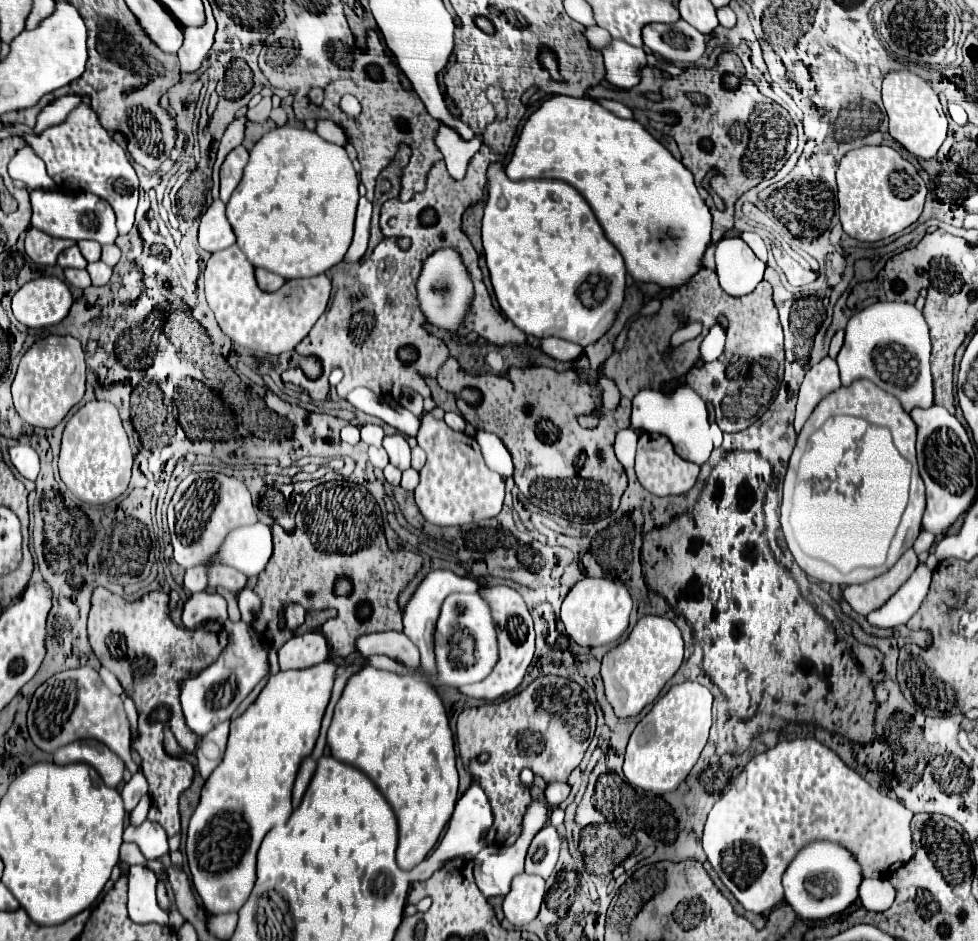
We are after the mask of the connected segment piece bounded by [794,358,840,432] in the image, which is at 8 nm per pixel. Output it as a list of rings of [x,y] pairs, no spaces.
[[[824,358],[806,372],[806,378],[798,394],[798,404],[796,404],[796,420],[794,420],[796,432],[802,430],[804,422],[812,414],[812,410],[818,406],[818,402],[838,388],[840,388],[840,378],[838,378],[836,360]]]

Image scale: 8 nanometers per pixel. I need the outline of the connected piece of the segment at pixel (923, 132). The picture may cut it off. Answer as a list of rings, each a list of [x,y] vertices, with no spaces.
[[[908,70],[890,72],[884,76],[882,82],[882,100],[886,114],[890,118],[890,136],[898,140],[914,156],[934,158],[938,148],[946,140],[946,132],[942,132],[942,128],[928,128],[928,126],[948,126],[948,120],[942,112],[938,94],[930,88],[930,84],[922,80],[918,74]]]

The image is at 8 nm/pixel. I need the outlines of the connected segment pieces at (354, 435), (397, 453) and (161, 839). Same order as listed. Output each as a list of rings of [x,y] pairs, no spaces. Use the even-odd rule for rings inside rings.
[[[348,424],[342,428],[340,437],[343,441],[355,445],[360,442],[360,429],[352,424]]]
[[[392,434],[384,438],[384,450],[390,456],[390,464],[398,466],[400,470],[410,468],[410,446],[402,434]]]
[[[144,822],[142,826],[127,826],[124,829],[123,841],[136,842],[146,860],[156,860],[168,854],[168,836],[162,826],[156,822]]]

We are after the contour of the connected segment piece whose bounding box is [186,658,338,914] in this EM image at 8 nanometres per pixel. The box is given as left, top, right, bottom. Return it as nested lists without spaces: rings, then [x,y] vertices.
[[[330,658],[330,662],[320,662],[318,666],[312,668],[272,674],[268,678],[268,684],[264,686],[260,696],[248,706],[248,710],[230,722],[230,736],[224,758],[202,786],[200,804],[194,816],[190,818],[186,840],[192,884],[202,900],[202,906],[210,914],[238,912],[244,906],[256,882],[256,852],[260,848],[262,838],[276,824],[288,822],[292,814],[290,798],[294,778],[300,762],[312,754],[312,748],[316,744],[320,722],[332,694],[336,668],[338,668],[336,660]]]

